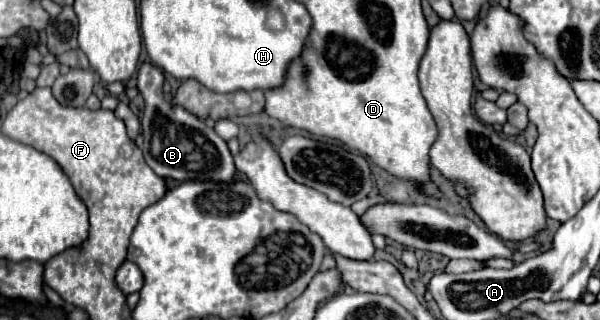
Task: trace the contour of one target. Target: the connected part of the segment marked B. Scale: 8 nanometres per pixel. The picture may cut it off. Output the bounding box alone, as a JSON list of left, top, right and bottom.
[137,62,235,182]

